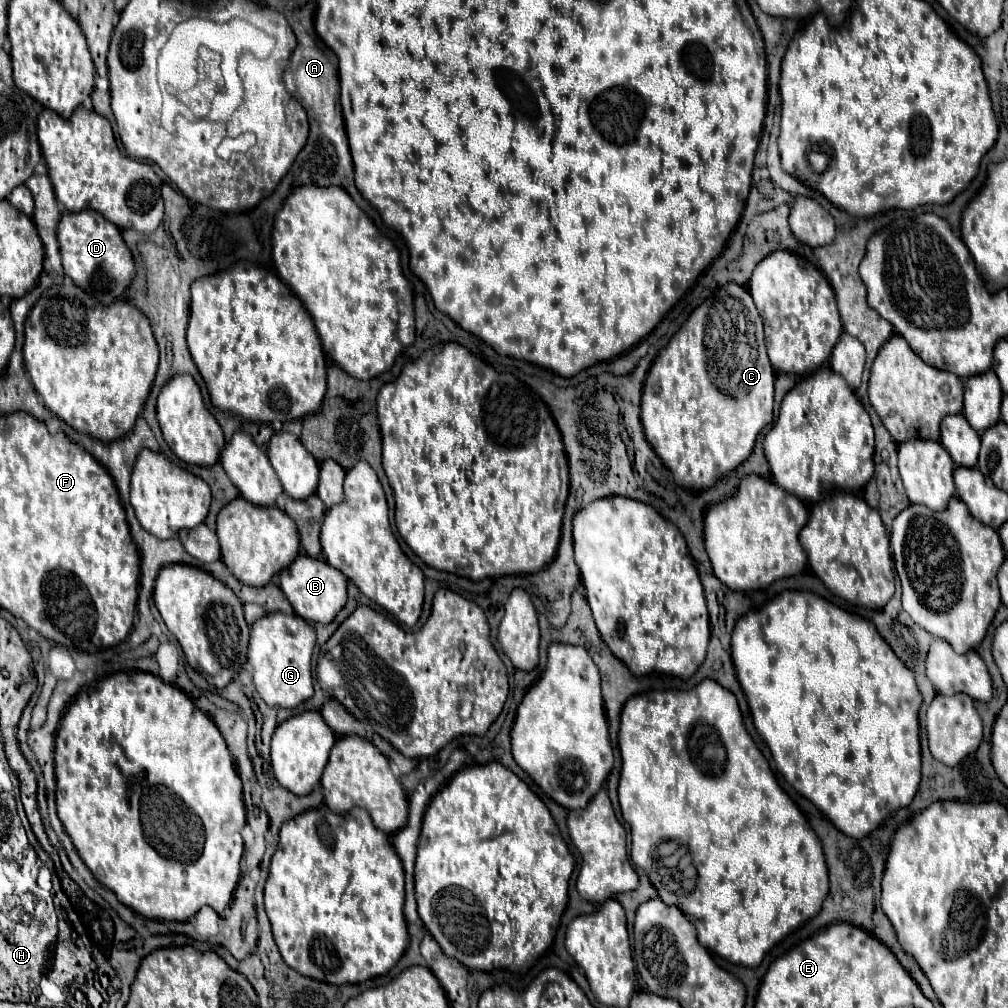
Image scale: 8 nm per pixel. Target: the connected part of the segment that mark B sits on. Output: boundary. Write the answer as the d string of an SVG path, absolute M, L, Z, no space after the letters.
M299 554L289 566L279 572L279 586L295 608L295 614L309 622L329 624L347 602L347 578L343 578L343 574L337 568L329 566L325 560L305 554Z

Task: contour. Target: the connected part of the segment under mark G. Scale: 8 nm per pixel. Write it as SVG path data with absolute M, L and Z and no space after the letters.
M273 612L273 614L265 614L251 626L247 662L253 668L253 686L259 692L259 696L265 700L265 704L279 708L295 708L297 704L313 696L313 672L311 672L313 648L315 648L315 632L307 622L303 622L297 616L291 618L281 612Z

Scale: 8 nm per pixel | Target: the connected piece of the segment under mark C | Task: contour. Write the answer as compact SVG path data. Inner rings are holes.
M729 282L721 288L717 288L713 296L709 296L701 306L697 306L691 312L691 316L681 324L681 328L669 340L667 348L655 358L653 366L649 368L647 380L645 380L645 386L643 386L643 398L641 398L641 422L643 422L645 438L651 444L651 448L655 450L655 454L663 460L663 464L671 470L677 484L681 484L683 488L689 488L689 490L711 488L719 476L727 474L729 470L737 468L739 464L743 464L749 458L749 454L753 452L757 434L761 430L765 430L767 426L771 426L771 422L773 422L773 394L775 394L773 384L775 384L775 370L773 370L773 366L769 362L769 356L767 356L765 338L763 338L763 324L761 324L757 308L753 304L753 298L749 296L747 288L743 288L735 282Z

